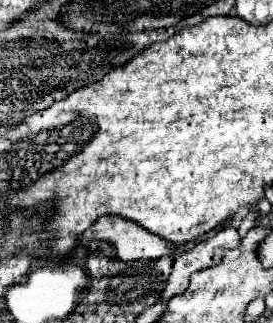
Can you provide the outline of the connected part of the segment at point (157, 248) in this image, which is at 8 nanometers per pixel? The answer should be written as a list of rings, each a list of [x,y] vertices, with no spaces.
[[[99,217],[87,231],[87,239],[105,239],[111,245],[125,243],[125,261],[137,261],[137,259],[161,259],[161,257],[173,257],[183,251],[191,251],[199,241],[205,241],[211,237],[211,233],[199,237],[193,243],[185,243],[183,247],[175,247],[169,241],[165,241],[159,235],[153,235],[139,227],[133,221],[127,221],[123,217]]]

